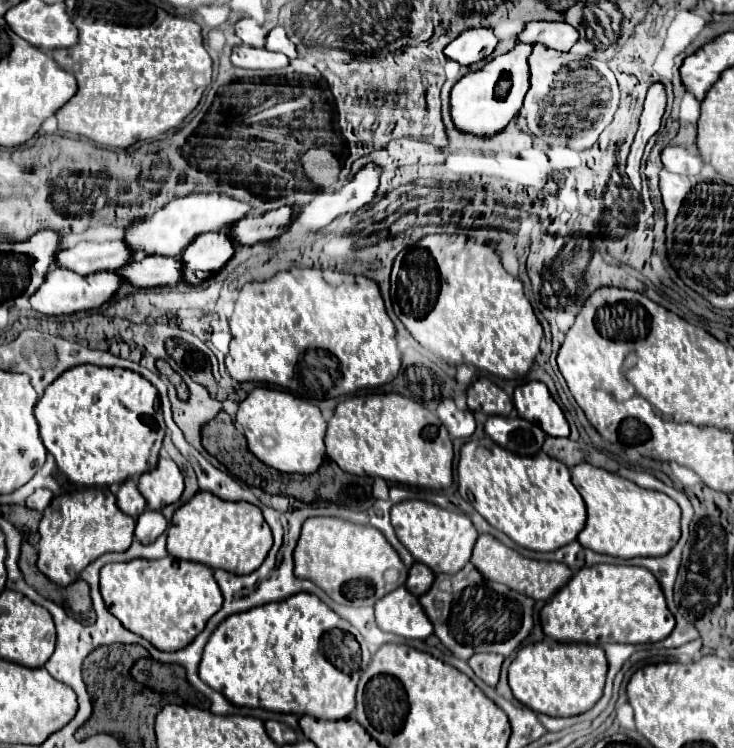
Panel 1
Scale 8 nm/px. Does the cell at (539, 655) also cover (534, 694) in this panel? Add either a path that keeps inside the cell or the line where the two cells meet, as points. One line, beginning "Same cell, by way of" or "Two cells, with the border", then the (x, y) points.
Same cell, by way of (530, 691)

